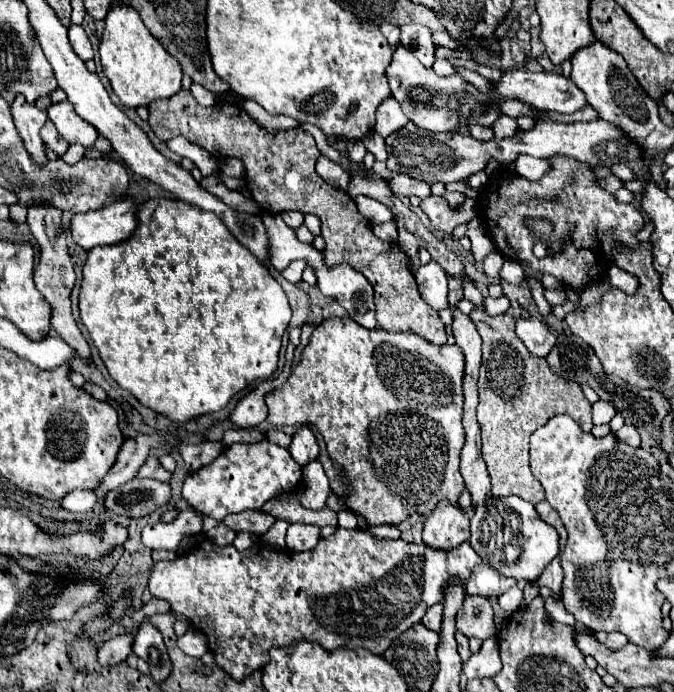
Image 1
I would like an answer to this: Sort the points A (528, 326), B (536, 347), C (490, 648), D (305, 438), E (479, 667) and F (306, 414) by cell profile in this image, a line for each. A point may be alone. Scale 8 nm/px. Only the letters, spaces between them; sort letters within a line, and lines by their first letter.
A B
C E
D
F

